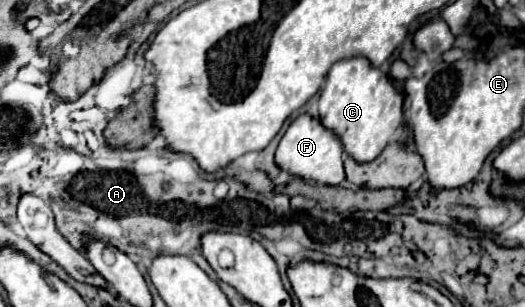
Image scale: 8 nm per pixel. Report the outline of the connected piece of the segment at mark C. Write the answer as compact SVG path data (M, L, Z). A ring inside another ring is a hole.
M349 57L337 61L327 75L319 97L319 119L341 137L345 153L365 163L373 161L387 147L391 135L403 123L403 99L393 79L367 57Z

